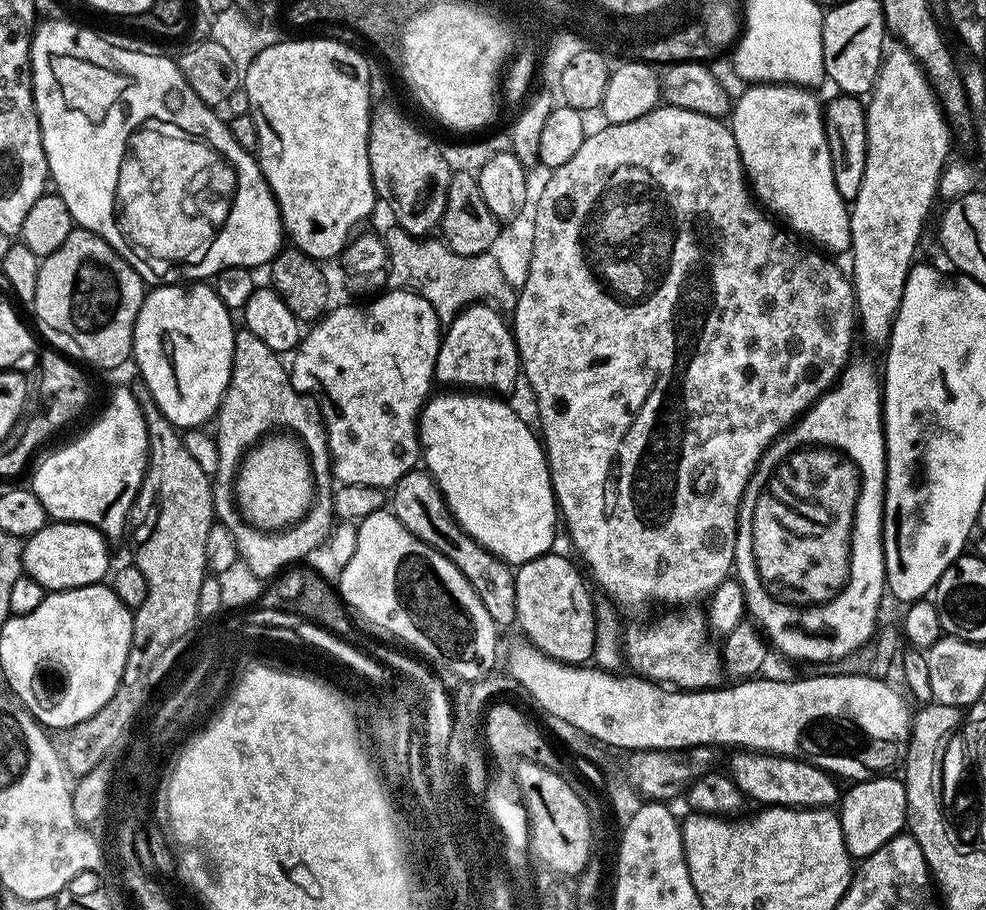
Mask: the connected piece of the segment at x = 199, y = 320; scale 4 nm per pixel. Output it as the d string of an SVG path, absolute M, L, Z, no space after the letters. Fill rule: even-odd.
M204 282L165 284L153 287L145 295L138 310L138 318L134 322L132 356L134 364L136 360L140 367L139 379L146 382L154 402L158 402L158 410L162 410L162 414L170 418L175 428L199 429L207 420L209 423L220 409L232 377L234 362L234 342L238 328L237 325L232 325L232 318L233 313L223 304L215 287Z

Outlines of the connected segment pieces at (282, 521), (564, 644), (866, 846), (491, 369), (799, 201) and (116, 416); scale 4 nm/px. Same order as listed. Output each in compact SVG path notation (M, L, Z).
M272 434L260 441L241 461L234 500L241 515L258 528L277 531L295 524L308 512L315 496L311 464L303 445L291 435Z
M545 554L534 558L530 562L519 565L515 569L516 589L514 598L518 602L516 611L516 624L525 632L527 639L538 650L542 650L550 658L561 660L563 664L587 665L593 659L592 651L595 642L593 593L588 590L589 581L580 577L581 569L571 564L567 556Z
M892 774L873 776L870 780L857 780L851 785L852 788L843 793L838 801L838 815L842 826L843 841L849 856L861 860L869 857L875 850L885 845L890 838L899 835L907 825L908 811L906 810L906 786L903 779L892 777Z
M491 303L472 304L443 329L440 349L436 359L435 379L444 386L456 390L491 390L496 394L508 394L522 376L520 351L516 349L516 337L512 335L509 321L500 308Z
M754 84L745 89L740 97L735 97L731 105L730 127L738 146L744 175L754 189L755 199L769 213L779 217L797 237L805 241L813 240L808 241L813 245L821 244L816 246L828 254L847 253L852 247L850 208L842 194L838 194L838 186L834 182L832 155L824 129L822 100L815 96L815 91L798 84Z
M124 386L113 390L108 405L100 412L100 417L81 436L76 436L69 444L54 449L37 466L30 487L53 521L88 524L91 528L97 528L106 538L123 537L128 527L128 515L144 481L147 465L148 431L144 415L131 387Z

